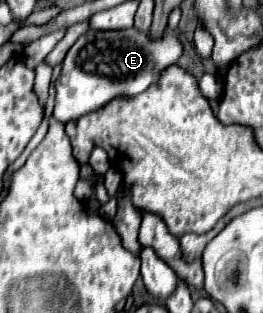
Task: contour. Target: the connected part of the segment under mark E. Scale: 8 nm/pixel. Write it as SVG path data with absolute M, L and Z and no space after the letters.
M137 28L127 30L87 30L69 48L61 74L55 80L55 108L53 116L61 122L81 118L105 106L115 96L135 96L147 90L161 70L175 64L181 56L181 42L165 34L163 40L149 42L147 32Z

